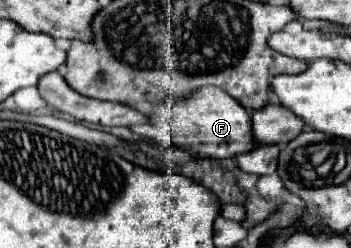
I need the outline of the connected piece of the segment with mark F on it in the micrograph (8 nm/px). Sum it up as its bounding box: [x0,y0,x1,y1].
[150,87,256,159]

